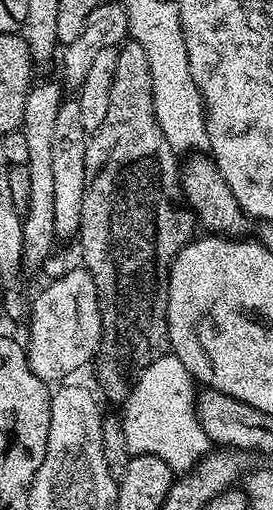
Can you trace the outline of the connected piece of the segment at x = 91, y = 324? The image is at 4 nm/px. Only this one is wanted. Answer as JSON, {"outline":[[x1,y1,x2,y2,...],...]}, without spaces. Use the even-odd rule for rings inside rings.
{"outline":[[69,268,47,284,49,285,30,301,26,348,34,375,38,375,38,379,46,383,60,383,71,378,68,377,71,373,78,372,88,360,89,364,99,354,102,315,98,291,87,269]]}

